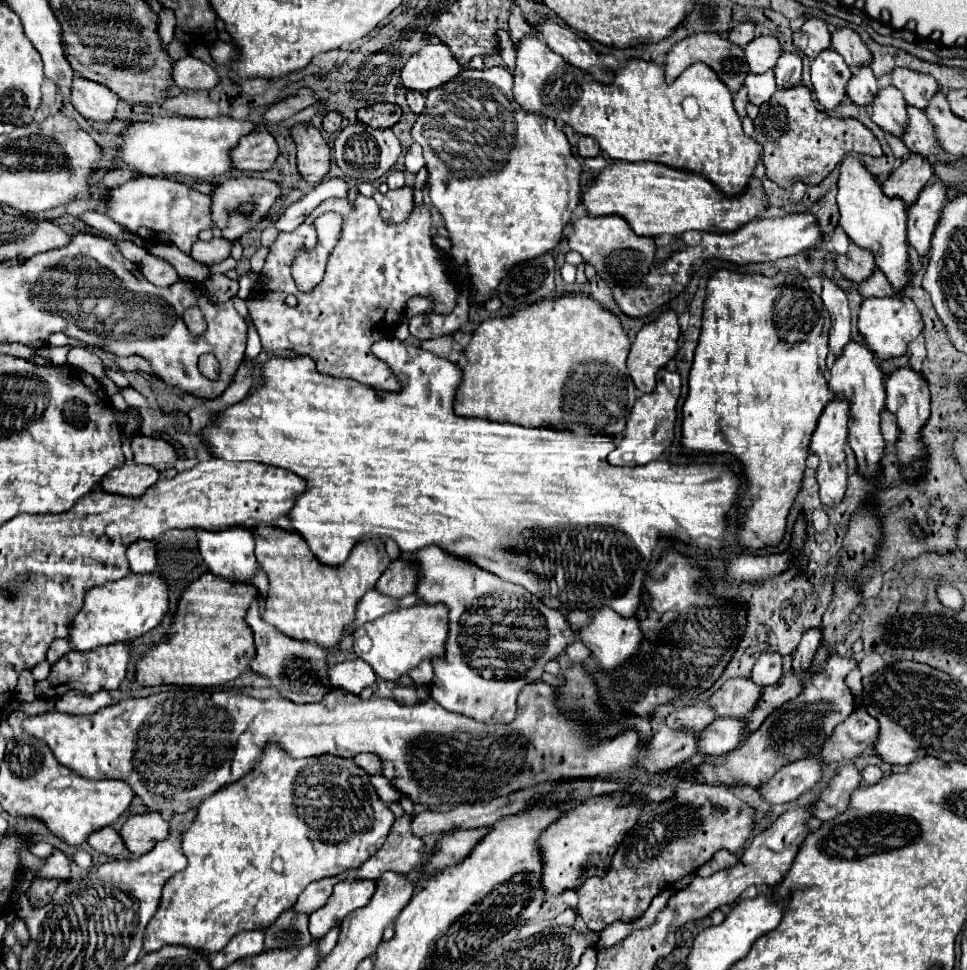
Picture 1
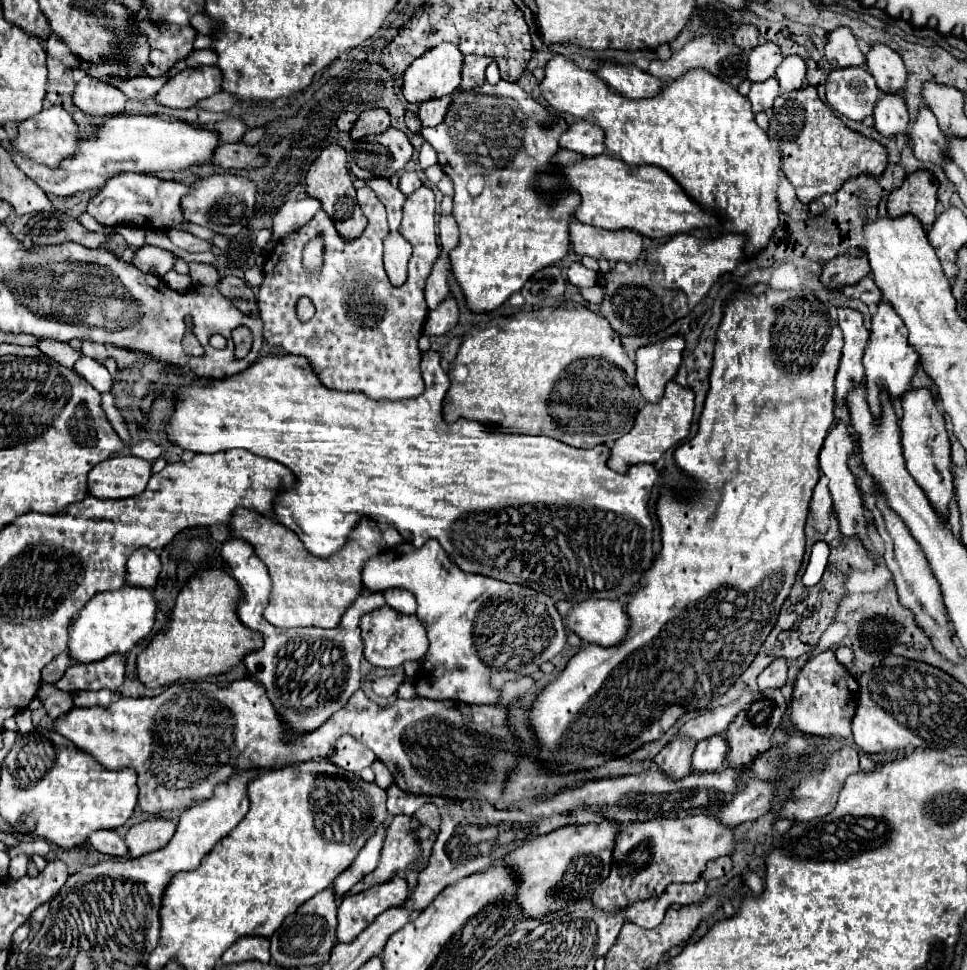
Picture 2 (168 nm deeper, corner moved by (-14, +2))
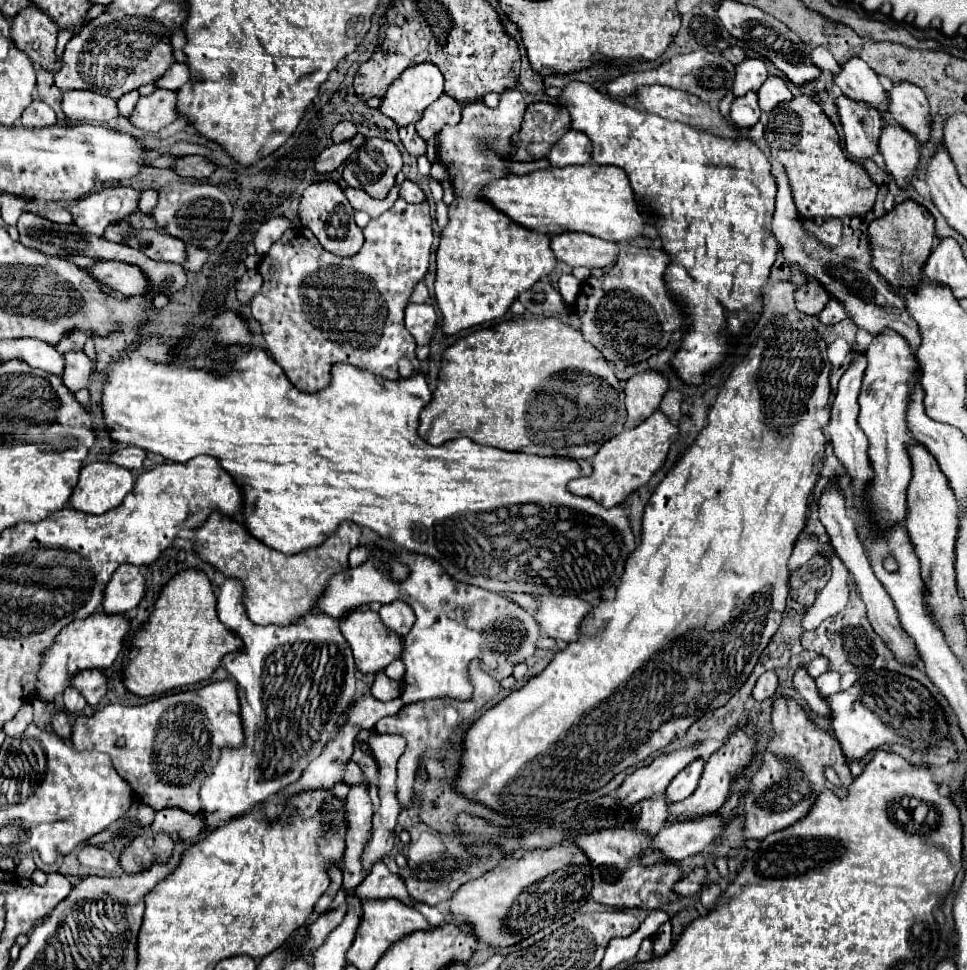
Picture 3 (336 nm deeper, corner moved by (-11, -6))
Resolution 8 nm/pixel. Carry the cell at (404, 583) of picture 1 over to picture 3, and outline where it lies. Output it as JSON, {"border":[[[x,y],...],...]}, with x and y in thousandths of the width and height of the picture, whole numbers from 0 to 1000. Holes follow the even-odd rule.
{"border":[[[413,620],[396,624],[392,634],[394,634],[396,642],[413,655],[421,655],[421,651],[429,642],[429,634],[427,634],[425,626],[421,626],[421,622],[413,622]]]}

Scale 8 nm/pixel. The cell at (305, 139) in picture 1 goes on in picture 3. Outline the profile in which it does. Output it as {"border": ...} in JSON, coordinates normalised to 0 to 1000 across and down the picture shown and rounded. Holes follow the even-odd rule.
{"border":[[[344,185],[322,189],[313,197],[313,203],[309,209],[309,226],[317,236],[324,238],[330,251],[344,263],[365,265],[375,255],[375,236],[365,226],[365,213],[357,203],[355,193]]]}

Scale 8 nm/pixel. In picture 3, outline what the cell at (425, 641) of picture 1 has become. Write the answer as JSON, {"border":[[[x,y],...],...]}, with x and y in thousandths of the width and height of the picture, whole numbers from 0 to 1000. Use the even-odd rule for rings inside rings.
{"border":[[[371,626],[371,628],[363,630],[361,634],[357,634],[353,638],[353,651],[365,669],[367,686],[373,694],[392,694],[402,684],[411,681],[417,673],[417,659],[411,653],[404,653],[402,646],[398,646],[396,640],[392,638],[392,632],[384,630],[382,626]]]}

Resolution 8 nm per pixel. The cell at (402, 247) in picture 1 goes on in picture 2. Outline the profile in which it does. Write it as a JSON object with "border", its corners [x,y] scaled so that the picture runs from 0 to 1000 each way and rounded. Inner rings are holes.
{"border":[[[436,191],[424,201],[424,209],[416,213],[412,238],[428,257],[422,269],[422,290],[416,296],[407,296],[401,290],[395,271],[395,248],[403,240],[397,211],[383,193],[370,195],[370,209],[381,224],[381,234],[366,248],[352,246],[341,224],[329,218],[312,236],[283,251],[283,257],[275,263],[273,292],[267,300],[273,349],[302,366],[316,368],[323,382],[339,401],[374,403],[385,411],[432,409],[438,403],[434,385],[436,364],[432,360],[443,323],[438,294],[453,267],[449,199]],[[327,242],[335,246],[335,273],[331,281],[321,281],[312,275],[312,257]],[[310,306],[319,306],[327,316],[325,327],[316,333],[306,325]]]}

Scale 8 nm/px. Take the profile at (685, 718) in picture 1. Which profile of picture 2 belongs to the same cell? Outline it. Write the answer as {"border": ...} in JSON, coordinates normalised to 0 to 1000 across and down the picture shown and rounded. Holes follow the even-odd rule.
{"border":[[[697,762],[674,782],[674,787],[683,797],[693,799],[693,803],[705,803],[714,797],[714,778],[718,770],[718,764]]]}

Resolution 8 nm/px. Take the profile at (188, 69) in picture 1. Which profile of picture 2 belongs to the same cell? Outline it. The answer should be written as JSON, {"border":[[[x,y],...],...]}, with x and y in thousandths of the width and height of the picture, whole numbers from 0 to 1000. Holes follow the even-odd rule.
{"border":[[[217,69],[190,71],[161,96],[161,106],[176,112],[196,112],[228,94],[228,73]]]}

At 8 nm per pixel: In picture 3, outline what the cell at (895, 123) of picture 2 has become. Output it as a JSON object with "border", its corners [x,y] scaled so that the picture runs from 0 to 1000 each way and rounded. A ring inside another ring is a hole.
{"border":[[[915,127],[909,141],[909,158],[915,164],[919,178],[926,182],[930,193],[940,191],[940,182],[946,178],[950,168],[948,143],[930,127]]]}

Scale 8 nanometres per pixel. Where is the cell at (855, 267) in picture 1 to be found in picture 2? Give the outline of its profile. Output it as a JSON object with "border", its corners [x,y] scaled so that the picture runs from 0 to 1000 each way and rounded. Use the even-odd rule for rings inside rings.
{"border":[[[869,263],[869,265],[856,269],[850,275],[848,292],[852,296],[856,296],[856,298],[867,298],[867,296],[875,296],[875,294],[887,292],[898,281],[900,281],[900,273],[898,273],[896,263],[891,263],[891,265]]]}

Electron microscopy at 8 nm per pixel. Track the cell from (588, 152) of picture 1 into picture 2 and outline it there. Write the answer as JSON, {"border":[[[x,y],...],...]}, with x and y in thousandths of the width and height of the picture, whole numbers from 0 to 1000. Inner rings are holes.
{"border":[[[598,123],[596,127],[587,129],[577,147],[581,154],[589,154],[606,162],[620,160],[625,158],[625,135],[618,129]]]}

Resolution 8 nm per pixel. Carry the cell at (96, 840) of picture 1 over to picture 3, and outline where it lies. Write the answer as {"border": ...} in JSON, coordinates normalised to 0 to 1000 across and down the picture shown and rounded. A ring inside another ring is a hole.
{"border":[[[86,871],[80,877],[80,884],[86,894],[96,894],[96,896],[102,896],[109,900],[117,900],[123,894],[123,888],[111,875],[107,875],[102,871]]]}

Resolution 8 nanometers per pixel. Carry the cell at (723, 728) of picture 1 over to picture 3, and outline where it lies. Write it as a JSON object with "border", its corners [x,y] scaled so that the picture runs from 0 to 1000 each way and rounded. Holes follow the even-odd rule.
{"border":[[[719,782],[717,787],[713,787],[690,811],[688,820],[692,826],[706,826],[710,824],[713,820],[717,820],[717,815],[721,813],[723,809],[723,803],[725,803],[725,797],[727,797],[727,791],[729,791],[729,785],[727,782]]]}

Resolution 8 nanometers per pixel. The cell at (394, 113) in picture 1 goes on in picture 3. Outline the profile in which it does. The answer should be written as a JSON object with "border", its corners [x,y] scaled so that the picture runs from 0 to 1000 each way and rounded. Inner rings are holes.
{"border":[[[369,137],[369,139],[367,139],[365,143],[361,143],[361,145],[355,145],[355,147],[349,147],[349,149],[338,152],[338,154],[330,160],[330,164],[328,164],[328,168],[326,168],[326,174],[328,174],[330,178],[346,176],[375,145],[377,145],[377,141],[375,141],[373,137]]]}

